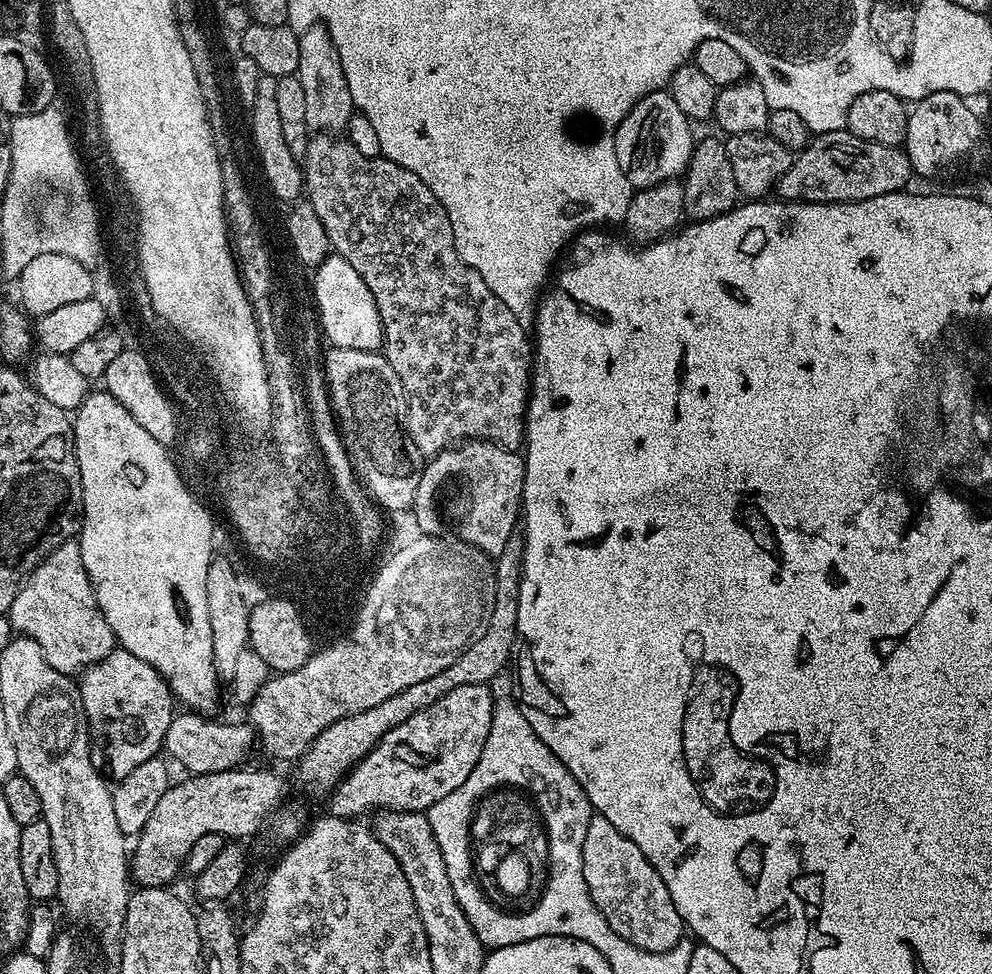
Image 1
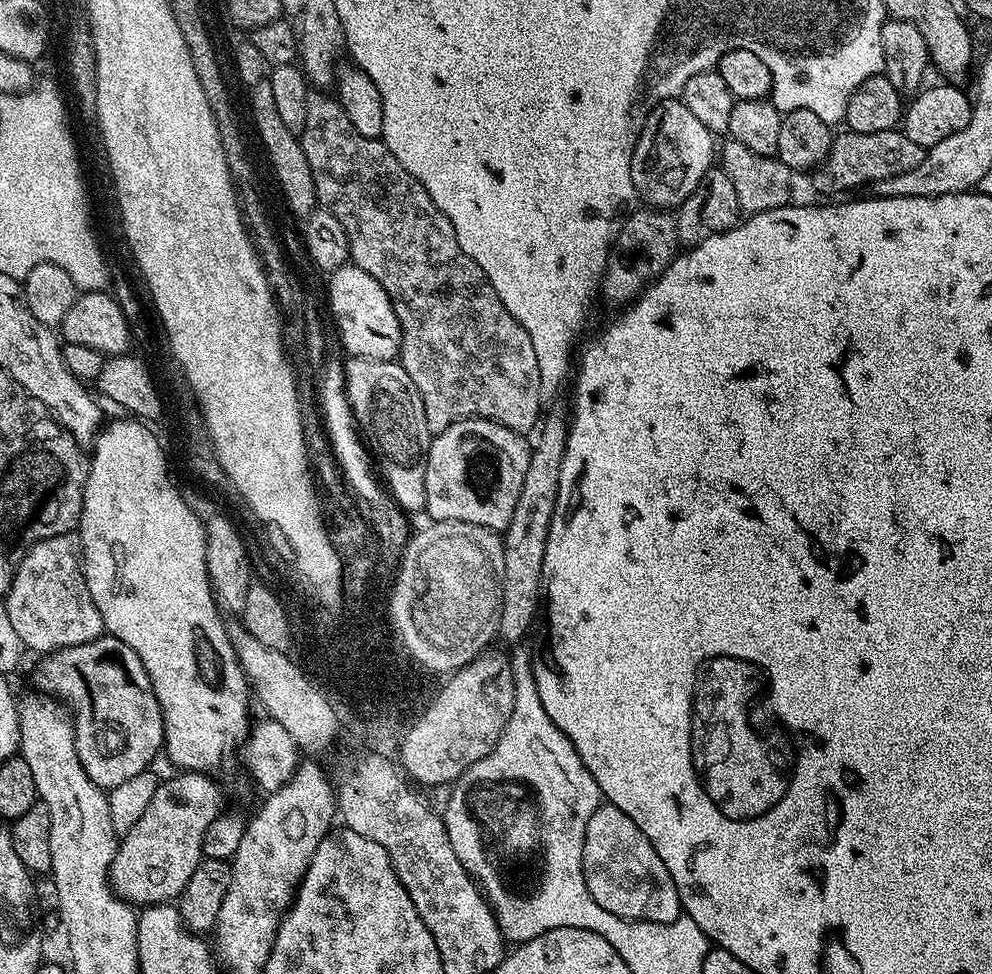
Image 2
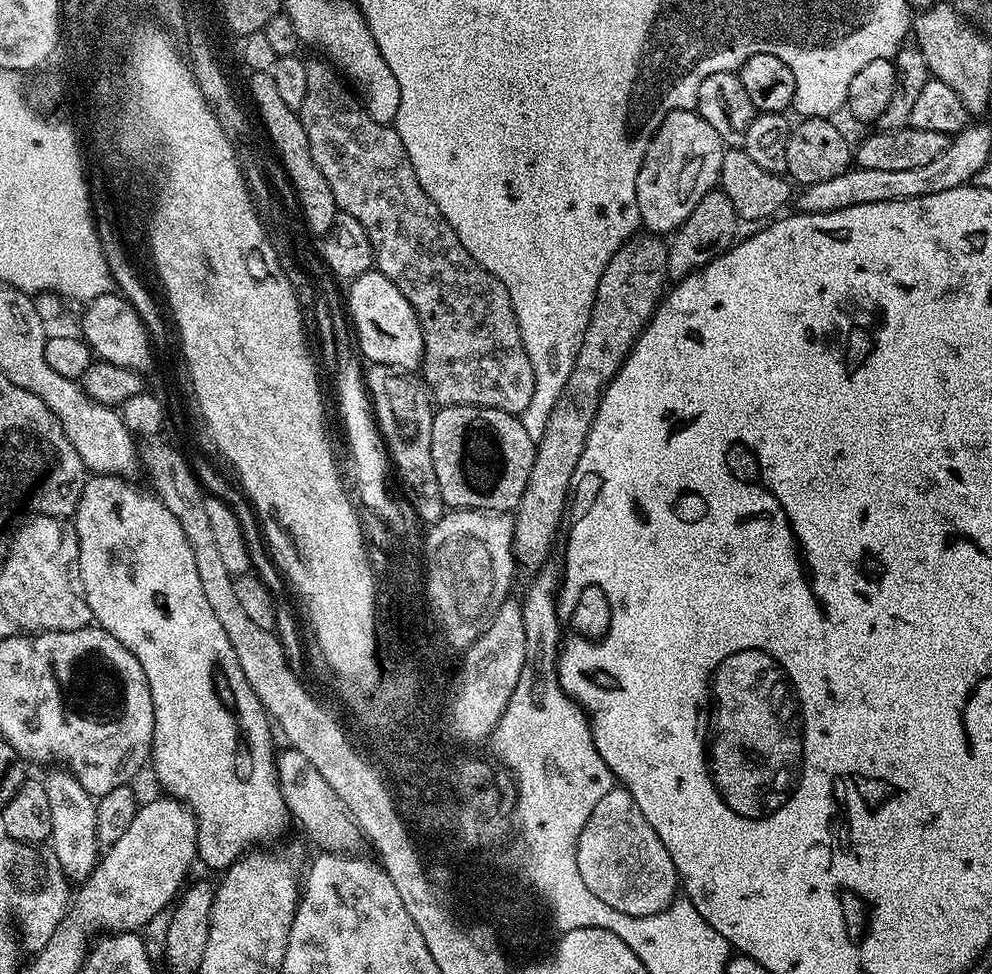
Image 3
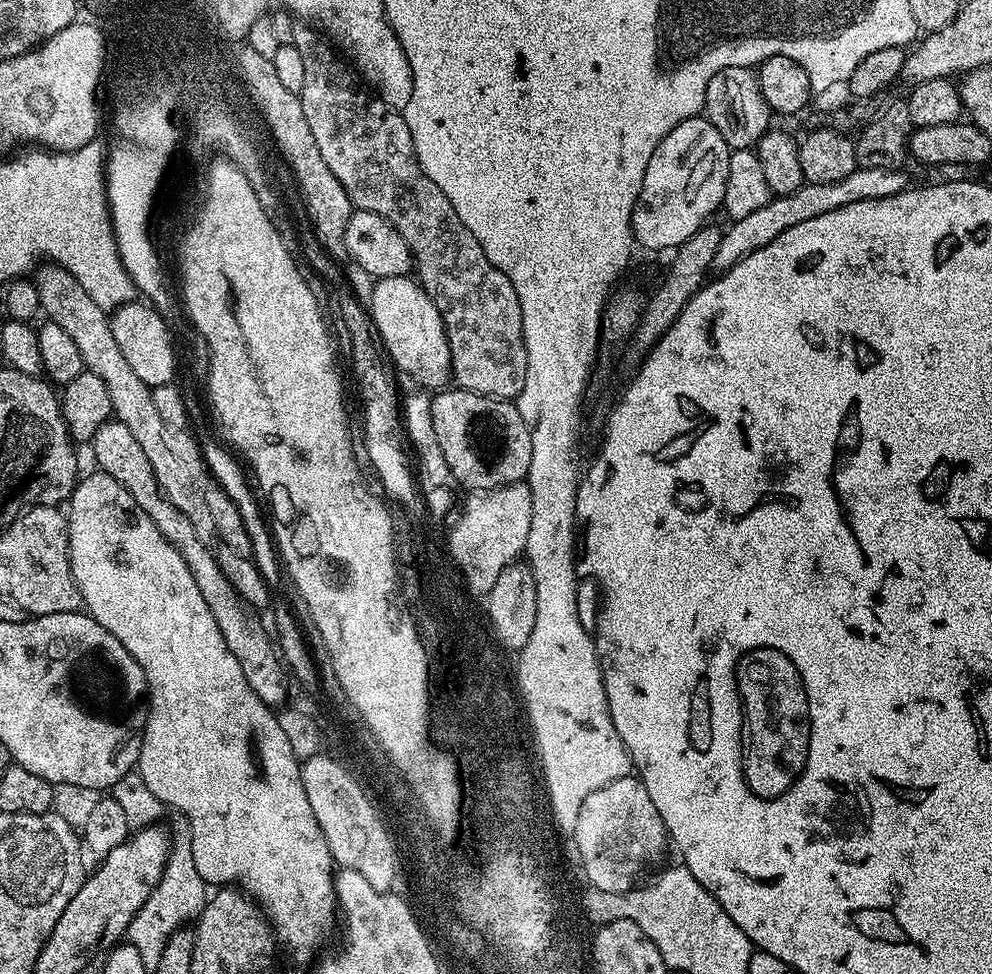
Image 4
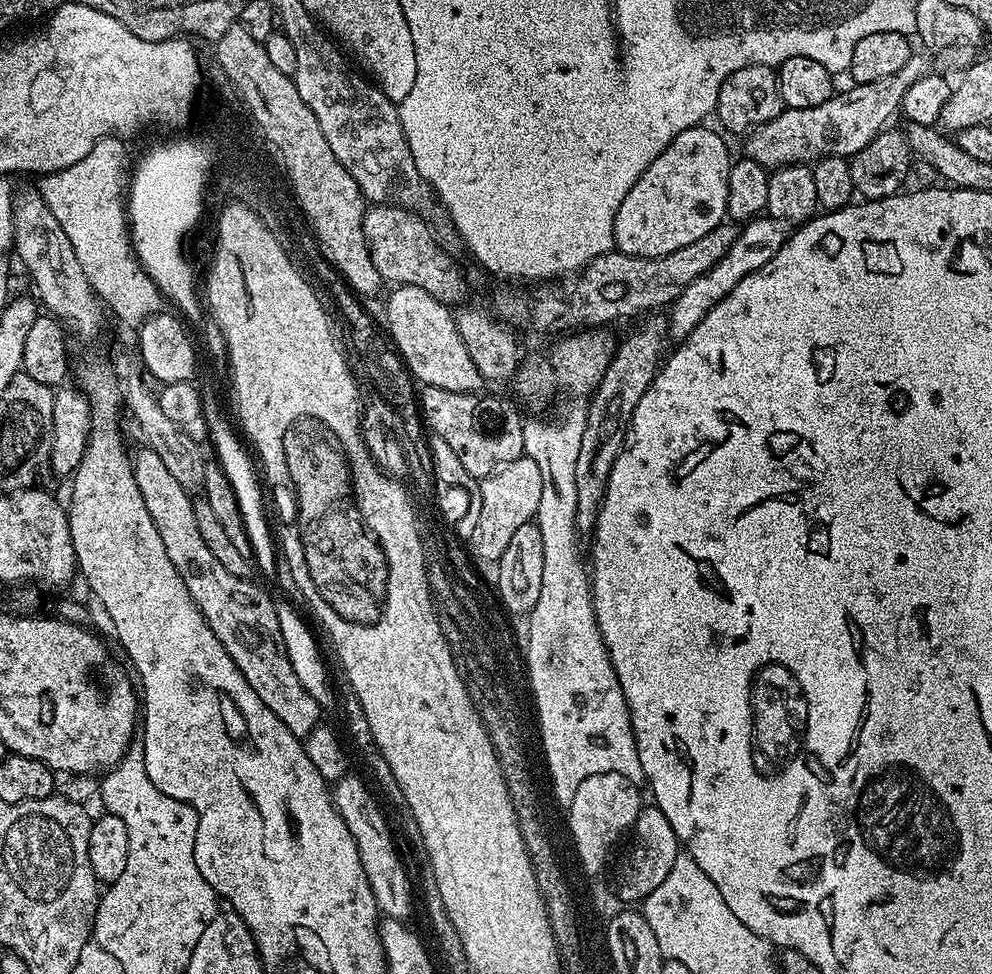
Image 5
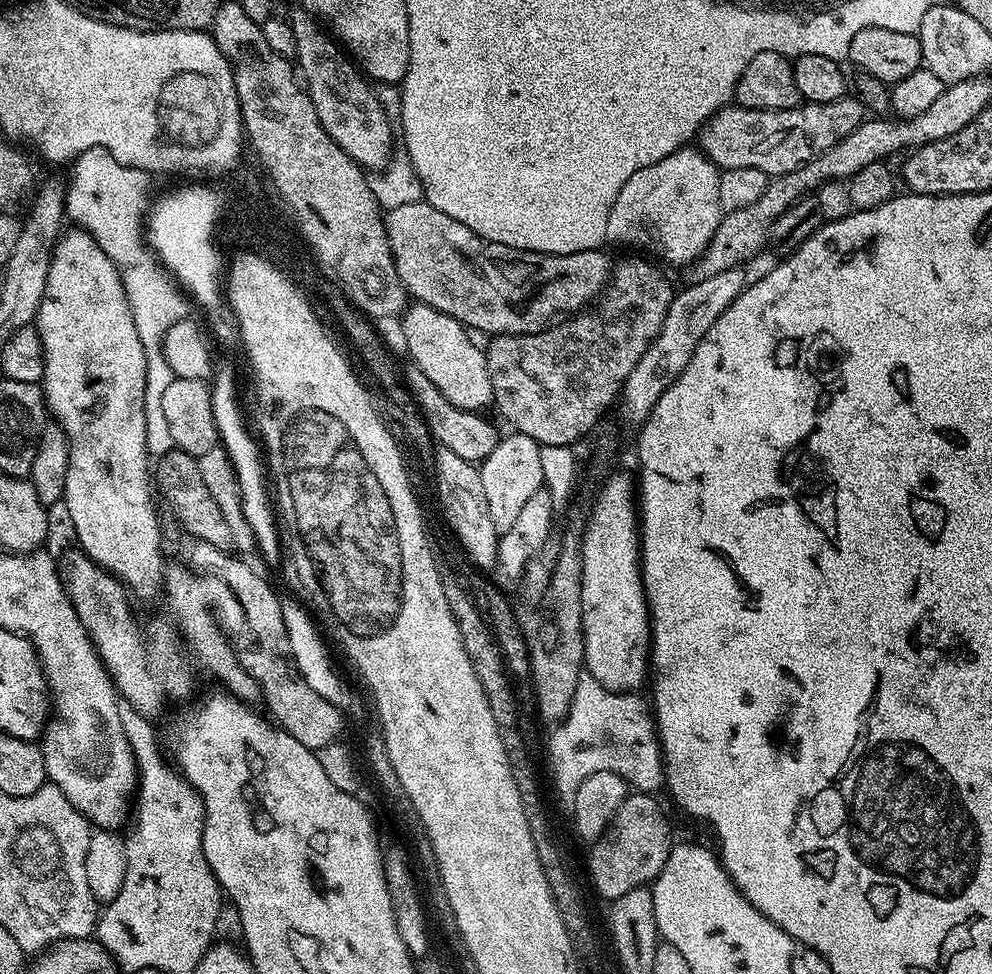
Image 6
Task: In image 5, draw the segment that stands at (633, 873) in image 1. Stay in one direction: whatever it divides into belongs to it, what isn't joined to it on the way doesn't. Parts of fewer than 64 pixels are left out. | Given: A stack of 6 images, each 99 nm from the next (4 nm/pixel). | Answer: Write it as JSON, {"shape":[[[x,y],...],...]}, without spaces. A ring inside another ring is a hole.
{"shape":[[[617,772],[610,774],[594,774],[574,790],[574,798],[566,815],[566,826],[572,835],[571,847],[580,847],[587,870],[605,871],[608,855],[612,847],[620,840],[620,835],[627,833],[635,824],[642,807],[637,781],[626,778]]]}

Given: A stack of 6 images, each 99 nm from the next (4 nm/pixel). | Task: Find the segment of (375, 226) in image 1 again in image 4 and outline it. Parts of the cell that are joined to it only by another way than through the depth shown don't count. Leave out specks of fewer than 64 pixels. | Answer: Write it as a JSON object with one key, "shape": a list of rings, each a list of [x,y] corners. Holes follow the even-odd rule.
{"shape":[[[296,22],[293,28],[292,44],[298,50],[306,70],[302,90],[298,93],[302,111],[306,113],[306,122],[314,133],[314,142],[318,142],[318,151],[322,153],[326,166],[330,166],[330,174],[342,182],[346,194],[352,199],[353,209],[380,215],[405,240],[414,261],[415,279],[434,306],[438,306],[438,314],[442,316],[450,346],[452,380],[468,392],[494,396],[498,400],[512,400],[526,382],[526,346],[522,330],[522,306],[510,278],[506,278],[502,270],[488,261],[482,246],[478,246],[478,238],[474,238],[474,234],[462,226],[462,218],[454,214],[450,198],[446,198],[446,194],[442,194],[442,190],[438,190],[438,186],[434,186],[434,182],[430,182],[422,170],[410,138],[410,126],[406,126],[403,115],[386,101],[372,94],[367,96],[362,89],[356,88],[348,73],[349,65],[315,27]]]}

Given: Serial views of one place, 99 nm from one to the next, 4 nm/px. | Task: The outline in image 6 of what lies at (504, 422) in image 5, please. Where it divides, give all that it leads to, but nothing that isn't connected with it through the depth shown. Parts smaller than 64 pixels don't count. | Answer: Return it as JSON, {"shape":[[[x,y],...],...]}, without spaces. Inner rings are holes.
{"shape":[[[408,366],[405,372],[403,369],[402,376],[412,399],[423,415],[424,423],[428,425],[433,441],[439,447],[454,450],[454,454],[473,462],[487,458],[490,450],[494,450],[494,446],[500,441],[501,433],[496,432],[495,426],[484,417],[484,414],[454,406],[454,402],[450,402],[446,394],[442,394],[442,390],[438,390],[438,386],[434,386],[434,382],[430,382],[430,378],[426,378],[426,374],[422,374],[418,367]]]}

